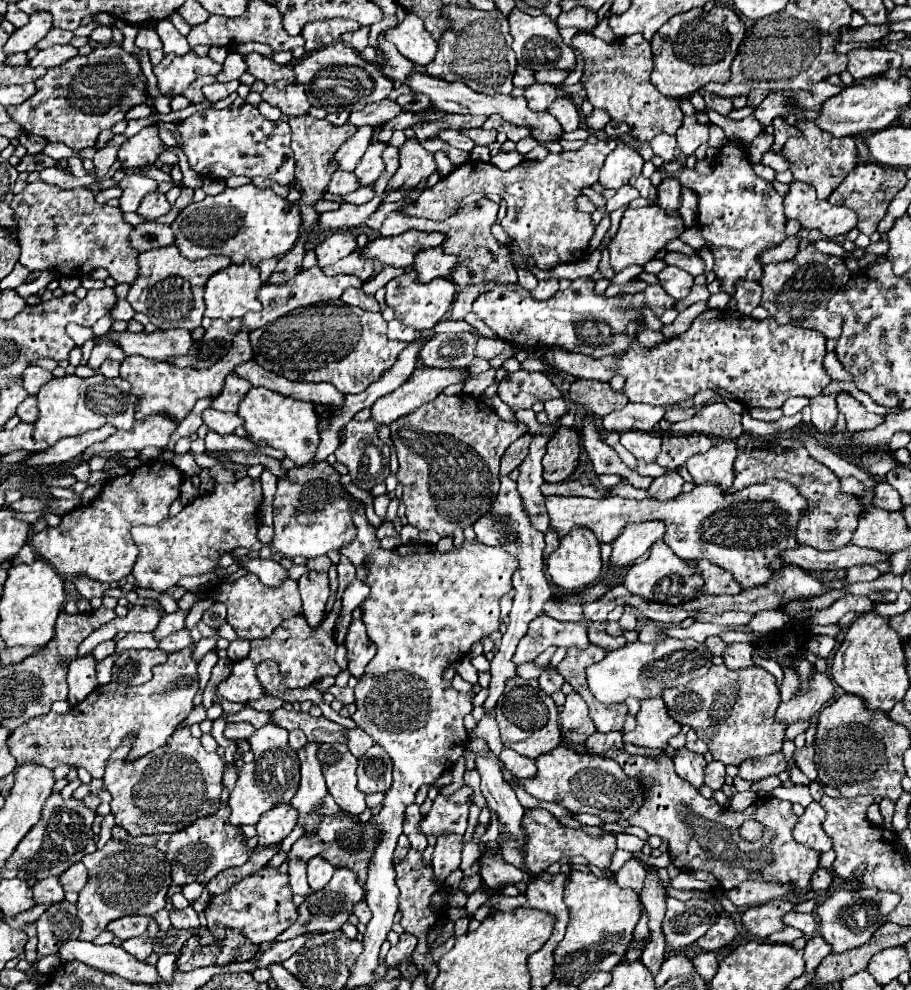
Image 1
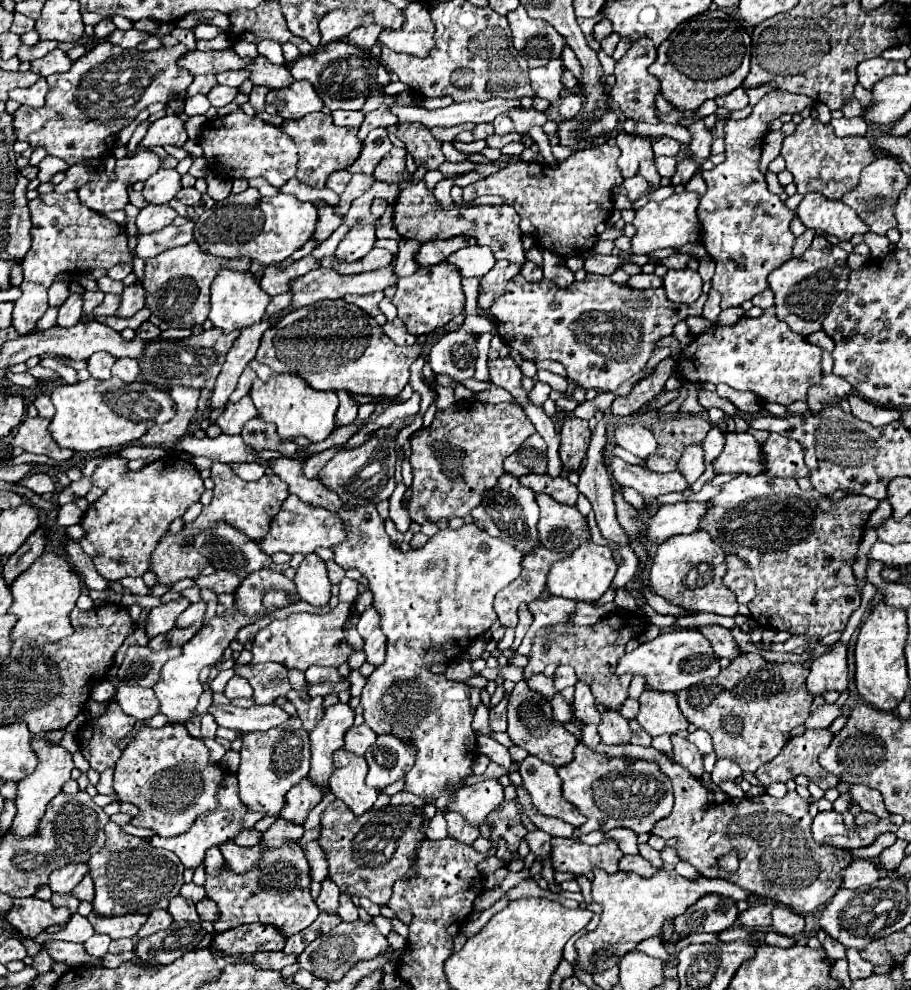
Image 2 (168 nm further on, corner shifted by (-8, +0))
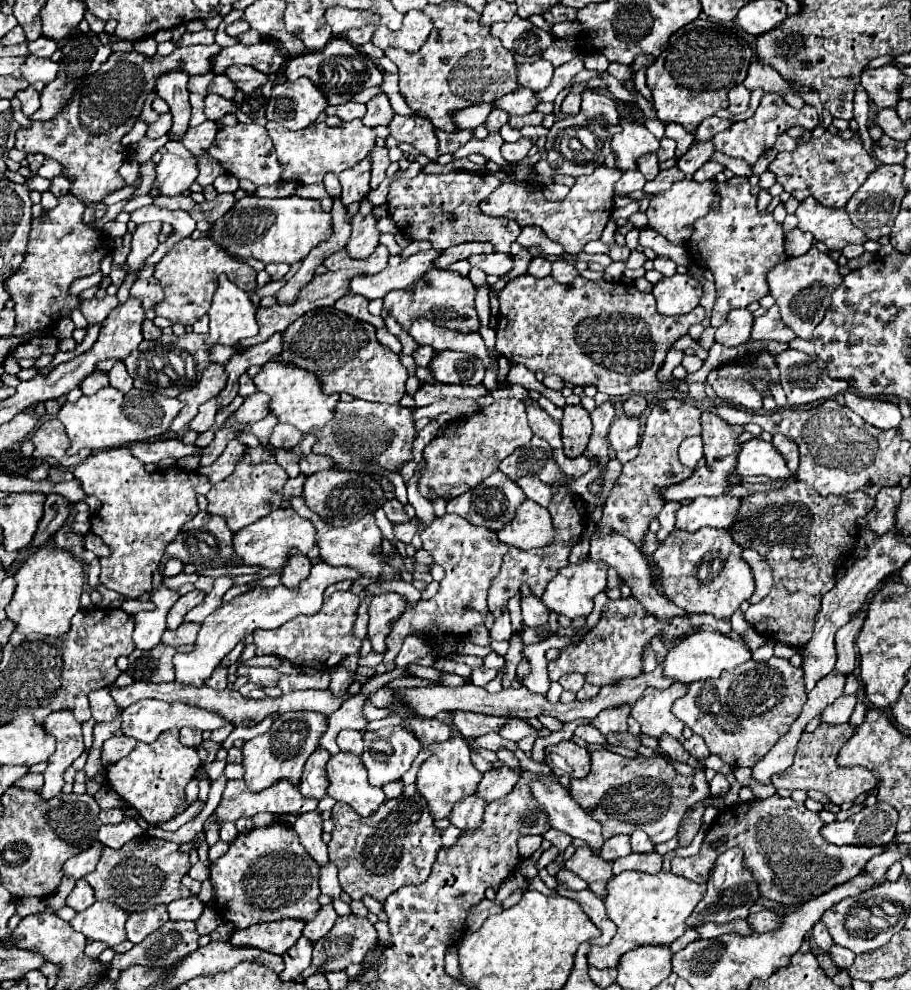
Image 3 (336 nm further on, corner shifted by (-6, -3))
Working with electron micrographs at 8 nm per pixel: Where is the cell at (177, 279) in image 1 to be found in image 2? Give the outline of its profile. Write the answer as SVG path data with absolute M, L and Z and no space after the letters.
M195 240L179 248L169 248L155 258L147 258L143 276L143 288L147 292L147 308L163 322L175 328L193 328L195 324L203 324L209 314L209 286L221 268L245 272L251 268L251 260L245 258L229 260L211 256L203 252Z

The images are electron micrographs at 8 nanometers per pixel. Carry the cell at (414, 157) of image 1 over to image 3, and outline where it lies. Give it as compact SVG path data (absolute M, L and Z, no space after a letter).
M395 115L391 123L391 135L397 141L407 141L413 149L425 155L431 161L437 161L437 137L433 133L433 125L423 117L401 117Z

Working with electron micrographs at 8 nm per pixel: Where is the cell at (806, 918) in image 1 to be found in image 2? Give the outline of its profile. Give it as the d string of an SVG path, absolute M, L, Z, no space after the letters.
M785 906L773 908L773 930L785 936L797 936L805 928L805 920L801 914L795 914L793 910Z

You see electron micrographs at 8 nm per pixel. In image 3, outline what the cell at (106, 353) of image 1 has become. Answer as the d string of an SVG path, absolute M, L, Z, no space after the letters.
M93 371L83 383L81 383L81 389L85 395L93 395L95 391L99 391L101 387L107 387L109 385L109 379L107 379L107 373L105 371Z

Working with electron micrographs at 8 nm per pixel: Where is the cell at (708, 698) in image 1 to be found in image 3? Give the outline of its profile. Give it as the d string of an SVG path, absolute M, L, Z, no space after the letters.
M771 657L769 661L747 661L739 667L723 671L719 679L691 683L687 693L673 703L673 715L683 721L695 735L701 735L711 753L719 755L727 765L737 767L755 767L765 753L775 745L775 741L789 731L795 719L801 715L801 709L807 701L803 669L793 667L787 659Z

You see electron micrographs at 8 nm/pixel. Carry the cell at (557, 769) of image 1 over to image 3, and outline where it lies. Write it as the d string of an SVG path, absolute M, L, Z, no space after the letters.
M591 751L591 771L585 779L571 779L571 797L597 819L603 827L603 839L619 833L631 835L631 831L645 831L653 845L665 843L677 835L683 813L689 805L709 795L709 783L705 781L703 767L697 765L697 773L691 777L679 775L661 757L621 757L611 751Z

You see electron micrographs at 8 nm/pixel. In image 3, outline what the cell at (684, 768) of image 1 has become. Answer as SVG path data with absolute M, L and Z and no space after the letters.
M663 735L663 739L659 739L659 747L675 761L687 763L687 759L689 759L689 753L683 749L683 745L677 739L673 739L671 735Z

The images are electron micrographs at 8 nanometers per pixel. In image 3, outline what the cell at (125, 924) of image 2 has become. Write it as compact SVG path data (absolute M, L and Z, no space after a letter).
M95 901L89 909L77 913L71 921L73 929L83 933L91 941L103 941L109 947L115 947L127 939L125 921L129 913L115 907L113 903Z

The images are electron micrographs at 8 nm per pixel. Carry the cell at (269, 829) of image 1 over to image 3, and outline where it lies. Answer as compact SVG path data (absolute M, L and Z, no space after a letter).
M321 747L307 759L305 767L303 767L303 775L299 781L299 793L311 799L323 799L327 795L327 775L325 775L325 763L329 761L331 755L327 755L327 751L323 751Z

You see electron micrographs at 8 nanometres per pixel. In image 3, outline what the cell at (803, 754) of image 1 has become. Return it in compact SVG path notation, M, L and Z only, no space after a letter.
M849 723L843 725L819 725L813 733L803 733L799 739L799 747L795 753L795 761L793 765L771 777L771 783L777 789L815 789L821 791L831 803L841 805L841 803L851 803L857 795L861 793L869 793L871 789L875 789L877 785L877 775L871 771L863 771L863 767L851 767L851 769L843 769L835 763L835 755L839 753L839 749L843 747L843 743L853 735L853 727Z

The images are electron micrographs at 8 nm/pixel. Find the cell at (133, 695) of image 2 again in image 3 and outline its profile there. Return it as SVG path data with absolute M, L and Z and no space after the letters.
M141 699L133 705L129 705L127 709L121 711L121 729L127 737L135 737L137 741L143 741L143 743L151 743L157 739L159 733L167 731L167 729L181 729L181 727L197 727L201 731L209 729L219 729L223 725L235 725L233 721L225 719L223 715L215 713L215 711L207 711L203 707L191 707L191 705L185 705L185 703L163 703L163 701L155 701L155 699Z

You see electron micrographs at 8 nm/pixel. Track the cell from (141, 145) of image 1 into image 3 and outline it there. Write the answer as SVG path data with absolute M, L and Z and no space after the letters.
M171 71L161 75L157 79L157 95L169 105L173 127L169 129L169 139L183 139L183 135L189 129L189 117L191 117L191 105L189 105L189 91L187 91L187 73L183 71Z

